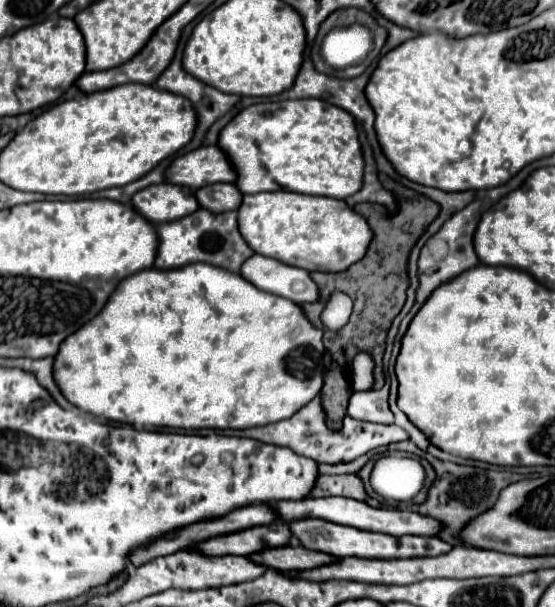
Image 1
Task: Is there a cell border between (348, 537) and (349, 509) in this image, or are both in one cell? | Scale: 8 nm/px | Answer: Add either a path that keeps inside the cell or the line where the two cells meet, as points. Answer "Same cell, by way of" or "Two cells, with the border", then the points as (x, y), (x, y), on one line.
Two cells, with the border (295, 521), (301, 518), (322, 518), (327, 519), (329, 522), (335, 522), (335, 524), (359, 528), (359, 530), (392, 534), (398, 537), (403, 536)

